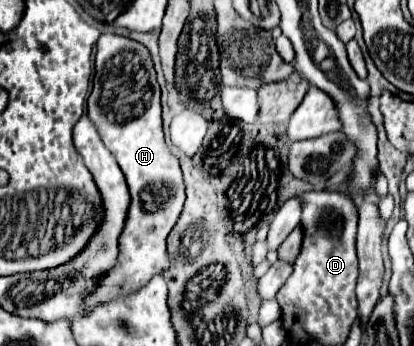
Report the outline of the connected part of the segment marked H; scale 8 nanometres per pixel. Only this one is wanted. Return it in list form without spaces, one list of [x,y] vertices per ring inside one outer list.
[[[110,32],[100,36],[96,46],[96,72],[88,98],[88,116],[98,126],[104,146],[116,156],[126,176],[132,202],[124,230],[118,238],[118,260],[86,296],[82,306],[84,312],[140,290],[152,276],[164,274],[170,268],[166,238],[178,222],[186,200],[180,162],[164,142],[160,86],[146,46]]]

